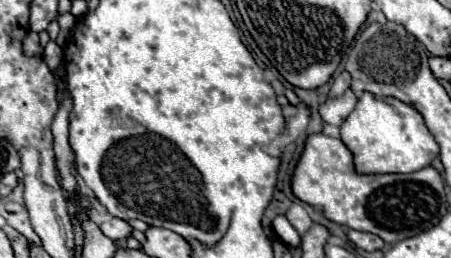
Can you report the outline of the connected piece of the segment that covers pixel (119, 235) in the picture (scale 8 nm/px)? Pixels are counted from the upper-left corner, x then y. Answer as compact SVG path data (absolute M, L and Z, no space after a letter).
M110 218L110 220L102 222L102 224L100 224L100 230L104 232L104 236L108 236L108 238L114 240L114 242L126 240L126 238L130 236L130 232L132 232L130 224L124 222L124 220L120 220L120 218Z

